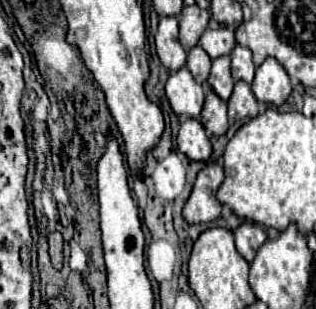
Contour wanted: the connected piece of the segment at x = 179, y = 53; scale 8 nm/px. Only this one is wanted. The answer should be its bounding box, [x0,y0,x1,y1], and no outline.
[155,17,187,71]

